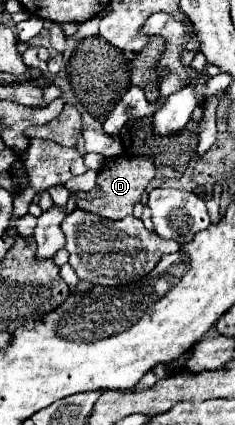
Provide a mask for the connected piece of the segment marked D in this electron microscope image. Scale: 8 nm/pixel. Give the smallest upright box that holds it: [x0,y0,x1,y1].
[76,157,156,219]

